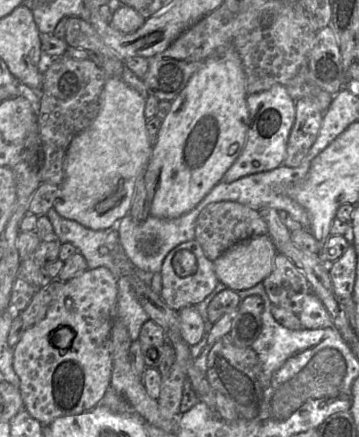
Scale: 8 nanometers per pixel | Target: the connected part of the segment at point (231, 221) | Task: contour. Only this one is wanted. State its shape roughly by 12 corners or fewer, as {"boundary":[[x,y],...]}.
{"boundary":[[234,201],[208,205],[195,239],[212,262],[266,234],[260,212]]}

